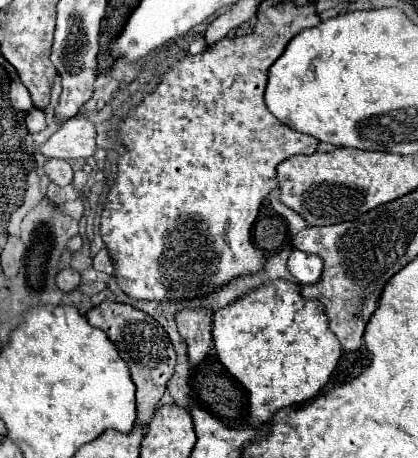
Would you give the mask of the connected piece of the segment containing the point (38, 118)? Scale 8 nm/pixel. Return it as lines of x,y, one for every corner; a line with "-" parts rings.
37,108
29,110
27,116
25,116
25,124
27,124
27,128
29,128
31,134
41,132
41,130
45,128
45,112
41,112
41,110
37,110

